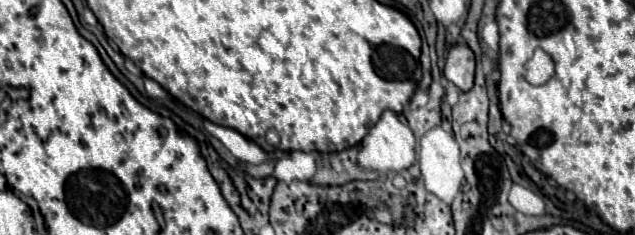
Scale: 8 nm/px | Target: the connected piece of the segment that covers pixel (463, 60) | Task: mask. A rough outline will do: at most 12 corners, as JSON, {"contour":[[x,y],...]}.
{"contour":[[465,43],[447,55],[443,73],[461,93],[473,87],[473,51]]}

